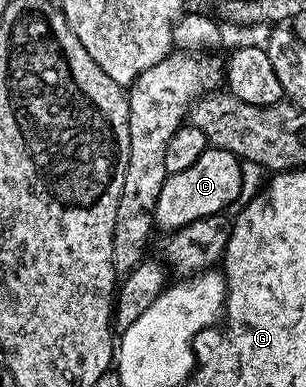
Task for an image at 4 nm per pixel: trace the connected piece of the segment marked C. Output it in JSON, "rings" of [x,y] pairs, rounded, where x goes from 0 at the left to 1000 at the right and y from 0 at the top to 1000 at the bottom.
{"rings":[[[676,380],[644,416],[611,439],[556,444],[520,491],[520,522],[507,522],[500,576],[529,602],[575,599],[641,568],[670,568],[739,545],[748,525],[768,522],[784,496],[788,421],[768,398],[725,382]]]}

